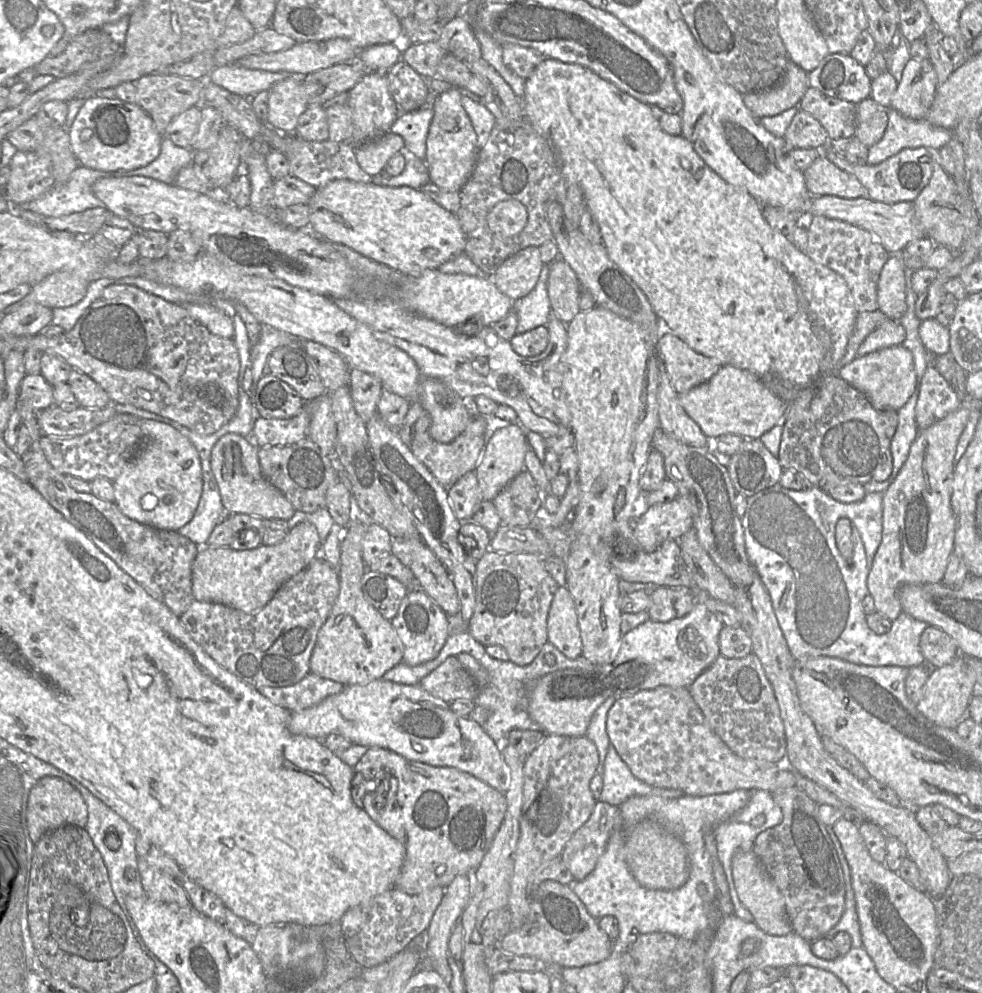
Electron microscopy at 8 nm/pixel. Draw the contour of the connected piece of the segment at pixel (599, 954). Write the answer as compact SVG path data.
M545 880L528 896L528 913L523 924L511 929L496 947L506 953L532 956L563 968L573 968L606 960L612 952L612 941L570 885Z

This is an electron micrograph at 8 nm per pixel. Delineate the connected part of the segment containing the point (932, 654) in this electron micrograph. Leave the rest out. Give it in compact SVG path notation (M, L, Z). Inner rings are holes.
M928 625L922 632L919 645L926 664L932 668L949 664L960 654L957 642L933 625Z

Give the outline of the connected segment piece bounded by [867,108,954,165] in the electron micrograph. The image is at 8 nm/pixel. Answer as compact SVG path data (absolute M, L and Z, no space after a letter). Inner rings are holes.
M893 108L888 109L888 124L881 140L868 148L867 164L877 165L906 148L925 147L939 150L953 137L953 131L935 126L926 119L914 120L901 115Z

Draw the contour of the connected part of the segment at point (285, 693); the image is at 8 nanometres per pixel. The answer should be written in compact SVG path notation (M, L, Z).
M308 673L299 682L286 687L260 687L257 691L273 704L291 713L312 707L328 696L341 692L344 685L340 682Z

